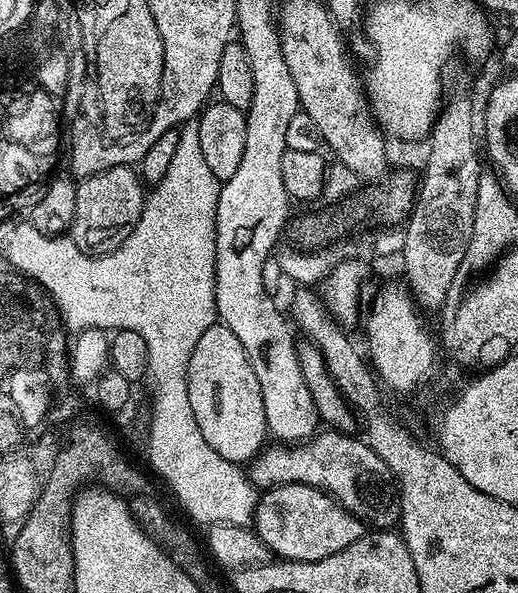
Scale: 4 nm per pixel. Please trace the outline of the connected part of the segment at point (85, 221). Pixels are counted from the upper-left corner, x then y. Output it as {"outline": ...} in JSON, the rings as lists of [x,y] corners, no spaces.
{"outline":[[[130,166],[110,168],[104,172],[98,172],[96,176],[80,179],[75,193],[77,194],[77,214],[73,214],[73,222],[69,229],[69,236],[74,247],[93,256],[104,256],[117,250],[121,242],[125,242],[125,238],[133,234],[133,226],[137,226],[145,203],[145,184],[134,167],[133,169]]]}

